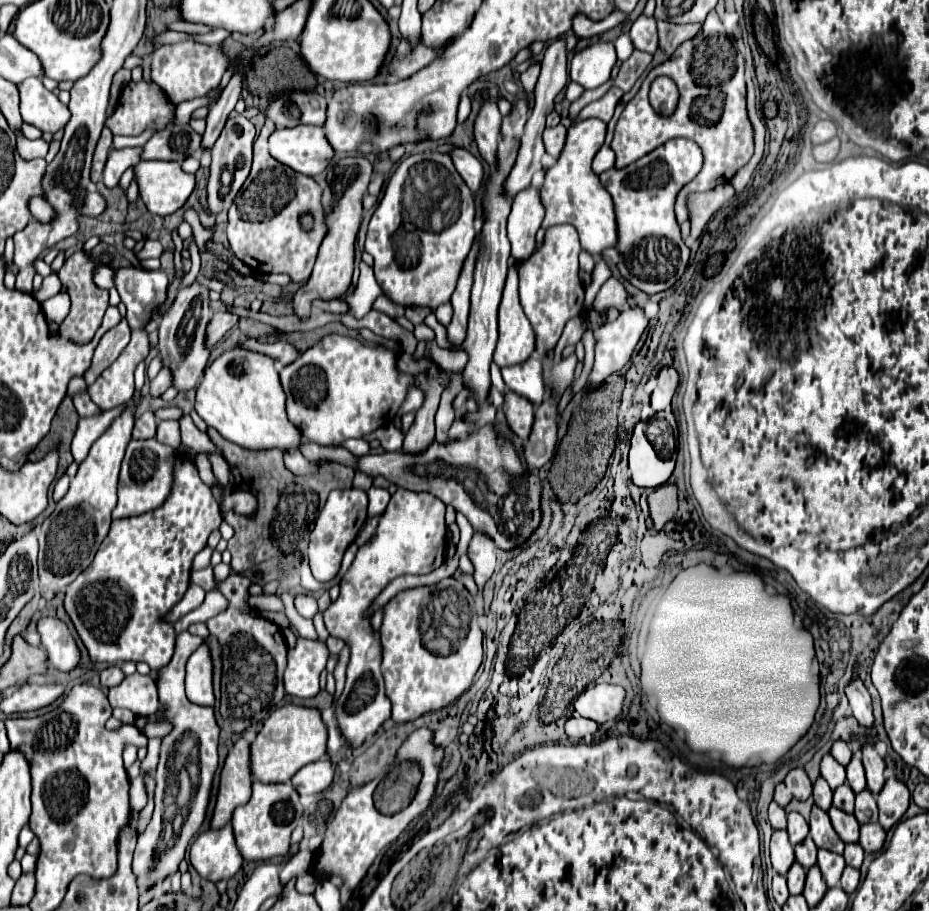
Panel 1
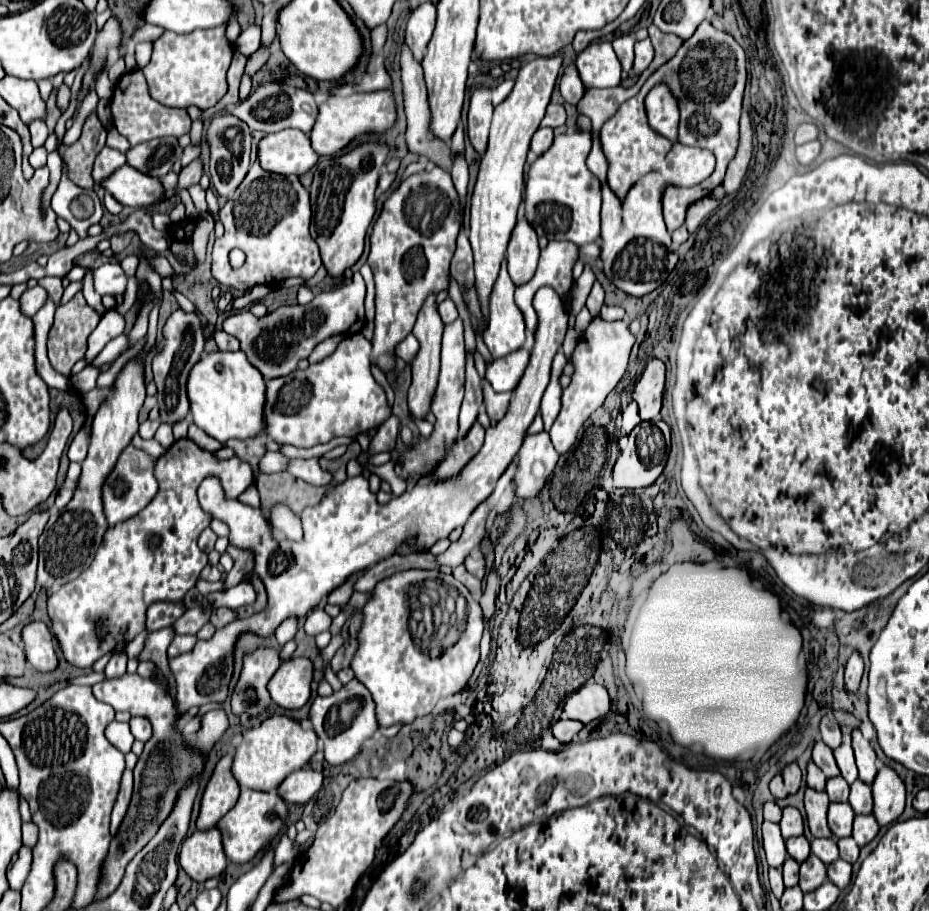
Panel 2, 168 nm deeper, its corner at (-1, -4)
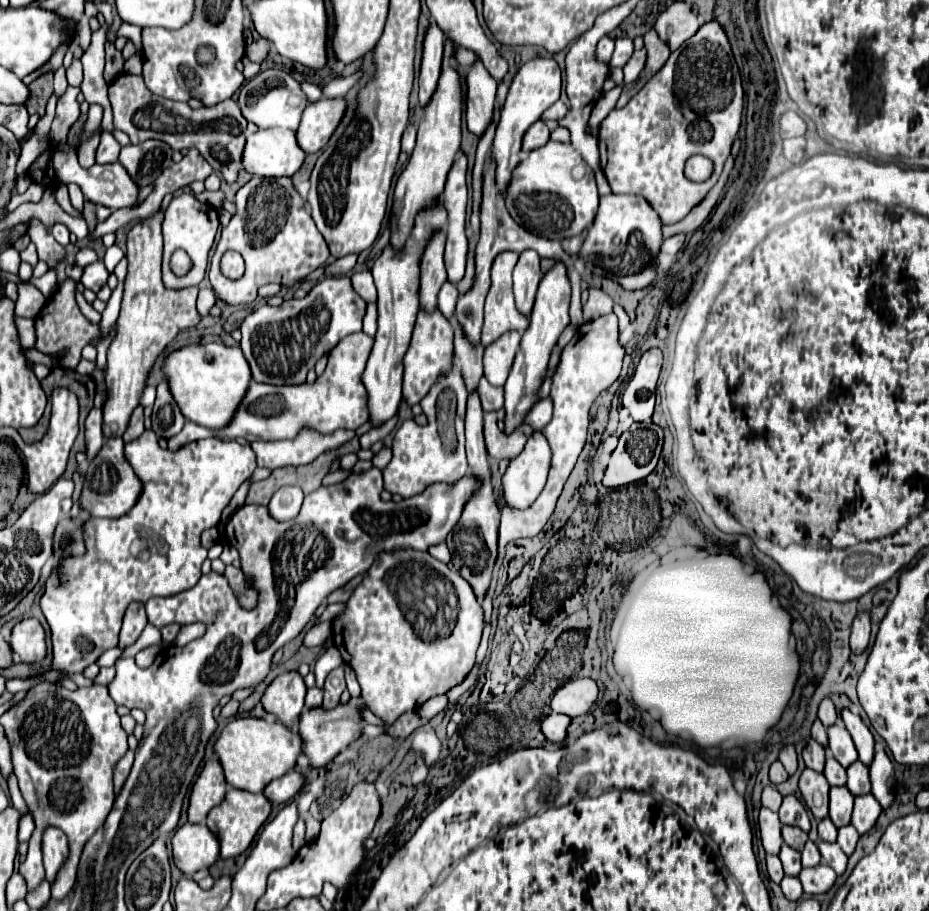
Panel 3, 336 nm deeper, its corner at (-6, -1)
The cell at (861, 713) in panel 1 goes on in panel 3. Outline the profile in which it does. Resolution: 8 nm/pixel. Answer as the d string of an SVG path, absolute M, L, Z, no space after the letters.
M858 612L852 622L852 634L850 634L850 646L854 654L860 654L866 650L870 638L870 614Z

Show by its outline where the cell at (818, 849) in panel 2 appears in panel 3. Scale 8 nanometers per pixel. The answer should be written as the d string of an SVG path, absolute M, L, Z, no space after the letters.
M822 818L818 822L818 834L820 834L820 840L826 840L826 842L836 840L836 826L832 824L830 818Z

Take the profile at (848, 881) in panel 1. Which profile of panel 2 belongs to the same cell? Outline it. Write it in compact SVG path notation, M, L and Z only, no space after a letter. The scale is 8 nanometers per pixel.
M843 859L835 861L835 865L829 865L827 867L827 877L829 881L833 881L839 889L847 889L849 883L851 883L851 865L845 863Z

